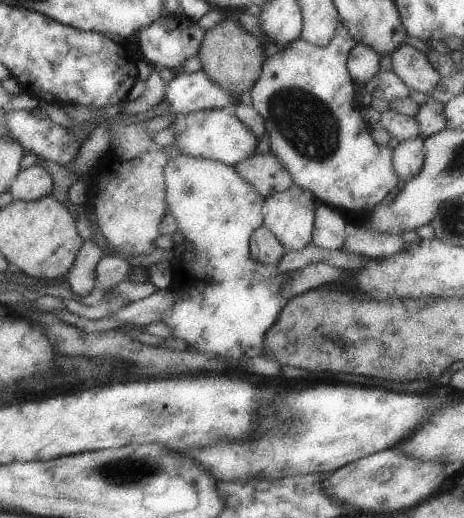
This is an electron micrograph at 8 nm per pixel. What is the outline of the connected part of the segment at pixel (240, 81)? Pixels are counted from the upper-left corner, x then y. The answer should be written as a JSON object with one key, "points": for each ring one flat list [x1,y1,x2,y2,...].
{"points":[[225,16,218,25,206,29,197,56,206,76,238,100,247,100,253,84,260,78,266,57,264,46,247,33,234,17]]}

